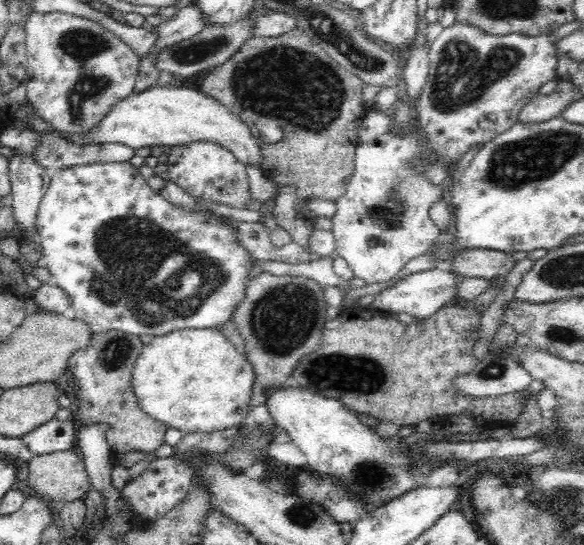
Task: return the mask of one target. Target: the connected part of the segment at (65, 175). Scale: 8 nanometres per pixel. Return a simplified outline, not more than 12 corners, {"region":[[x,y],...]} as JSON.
{"region":[[129,161],[55,171],[35,221],[93,333],[232,316],[251,264]]}

